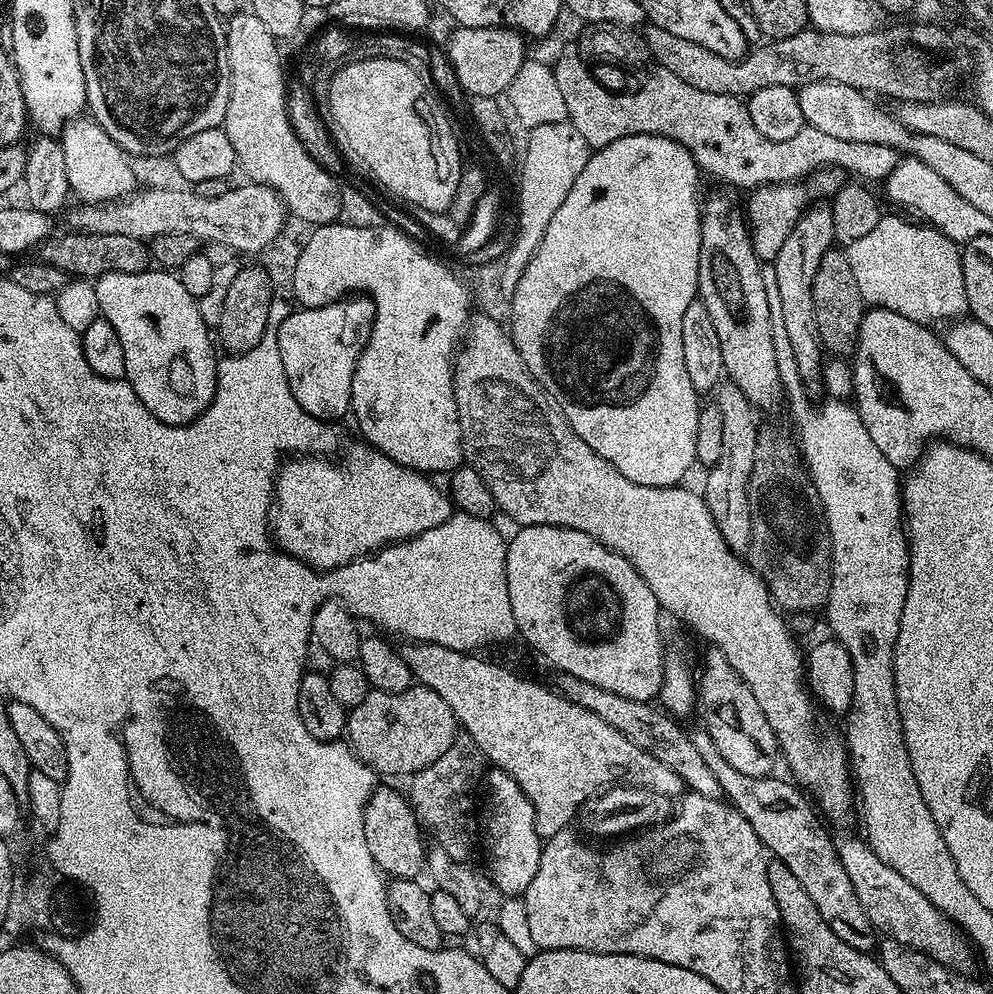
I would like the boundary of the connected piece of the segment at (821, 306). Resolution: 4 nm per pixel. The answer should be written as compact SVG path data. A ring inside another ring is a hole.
M832 247L822 258L818 274L814 274L814 318L818 318L818 334L821 345L829 353L848 358L855 353L860 323L866 311L862 294L858 290L858 278L850 271L847 251Z

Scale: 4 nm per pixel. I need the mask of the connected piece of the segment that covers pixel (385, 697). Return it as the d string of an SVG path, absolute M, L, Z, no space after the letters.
M413 686L401 692L377 692L370 690L366 698L350 709L346 716L346 740L362 762L371 766L373 772L384 776L405 776L411 778L426 766L438 762L458 738L456 716L434 690Z

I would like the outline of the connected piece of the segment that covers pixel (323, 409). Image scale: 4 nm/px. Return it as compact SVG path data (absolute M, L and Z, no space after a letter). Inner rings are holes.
M360 296L317 308L297 307L276 328L278 354L282 354L290 394L298 398L298 406L306 414L325 422L349 415L354 370L374 320L375 304Z

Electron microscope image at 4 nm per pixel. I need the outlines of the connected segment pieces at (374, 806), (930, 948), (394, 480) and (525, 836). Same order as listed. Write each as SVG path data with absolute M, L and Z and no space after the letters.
M378 786L375 791L372 792L372 796L366 802L366 806L364 807L364 829L366 830L364 845L370 846L370 854L374 858L376 865L379 866L380 871L384 873L385 877L398 880L416 880L417 877L419 877L419 872L423 873L425 871L425 833L422 831L422 825L420 821L417 820L415 812L412 810L409 797L405 795L405 793L403 796L396 788L384 788L384 786Z
M863 839L840 840L838 844L840 861L858 894L858 902L862 910L866 910L866 918L876 928L881 937L897 940L907 948L915 948L924 952L933 960L961 974L967 973L974 960L974 948L967 936L918 890L918 886L910 886L902 874L882 862L878 854L874 854Z
M360 442L345 458L341 468L328 460L331 459L316 454L289 459L281 467L274 489L275 543L279 551L288 553L293 560L309 564L313 570L331 572L333 568L346 566L350 561L379 552L390 544L399 544L401 540L413 540L418 534L426 534L426 530L442 526L442 522L454 515L454 505L442 491L441 485L439 488L431 484L428 481L431 479L425 473L404 468L367 443Z
M492 768L487 773L486 792L487 788L488 818L486 820L486 846L490 858L490 874L497 888L504 892L503 895L520 896L529 888L530 882L533 881L537 873L543 848L542 837L537 833L533 804L526 798L522 786L518 786L518 782L514 782L514 778L510 778L510 774L506 774L501 768Z

